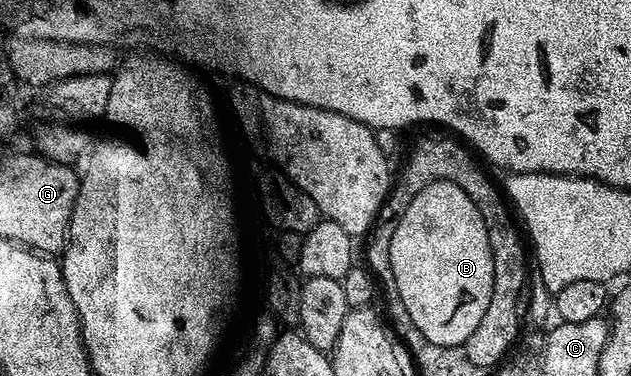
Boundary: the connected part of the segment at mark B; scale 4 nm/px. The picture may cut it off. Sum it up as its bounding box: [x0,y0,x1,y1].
[389,179,494,347]

